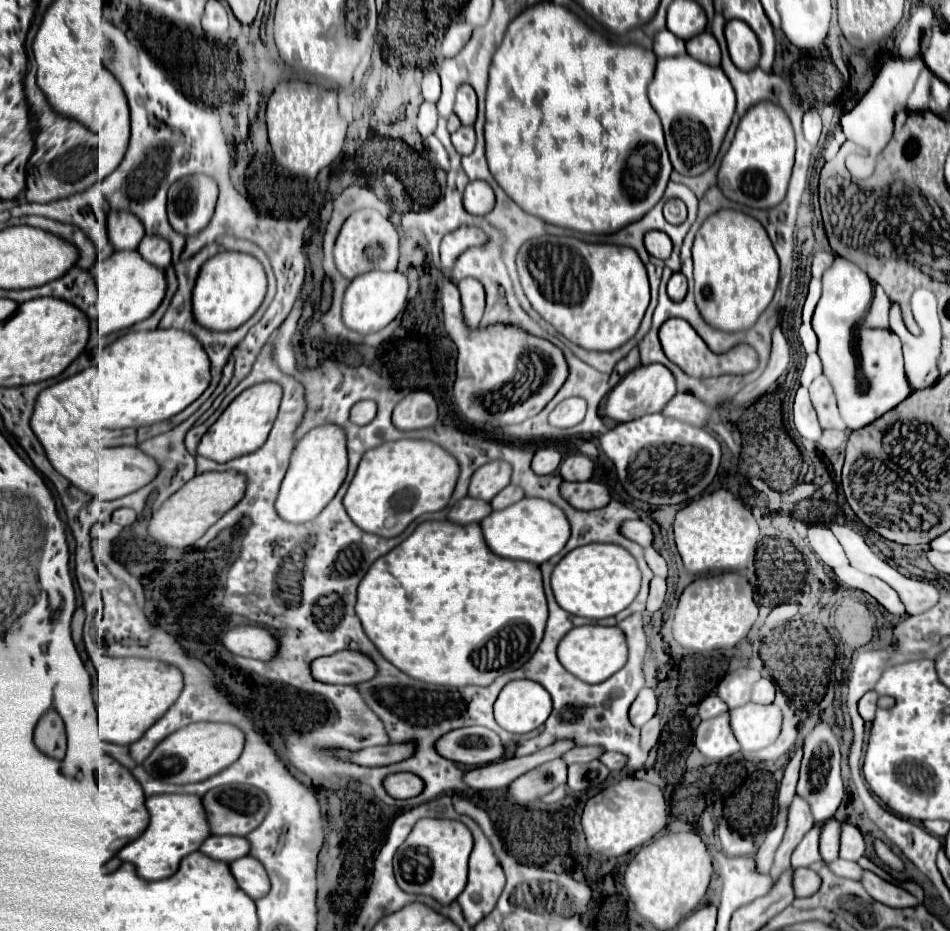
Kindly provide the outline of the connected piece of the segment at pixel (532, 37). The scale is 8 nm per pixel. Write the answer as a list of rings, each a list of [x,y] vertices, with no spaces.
[[[540,2],[536,6],[526,8],[520,16],[512,20],[506,30],[506,36],[496,50],[490,66],[490,82],[488,82],[488,100],[486,100],[486,158],[494,180],[500,188],[524,210],[532,216],[546,220],[548,224],[570,228],[576,232],[590,232],[590,234],[614,234],[628,224],[641,219],[662,198],[667,184],[660,184],[660,160],[656,160],[656,148],[664,148],[664,134],[660,118],[656,116],[654,108],[648,102],[646,88],[654,76],[656,54],[636,44],[618,46],[606,42],[602,36],[592,32],[576,14],[568,8],[558,6],[554,2]]]

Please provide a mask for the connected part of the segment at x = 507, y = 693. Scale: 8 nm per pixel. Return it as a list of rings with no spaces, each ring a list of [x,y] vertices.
[[[530,680],[508,682],[496,704],[496,722],[514,734],[526,734],[546,722],[552,712],[552,698],[548,690]]]

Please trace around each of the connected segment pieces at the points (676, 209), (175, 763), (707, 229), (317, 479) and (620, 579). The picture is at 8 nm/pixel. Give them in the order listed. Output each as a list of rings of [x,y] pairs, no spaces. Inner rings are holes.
[[[668,200],[664,204],[664,218],[670,224],[682,224],[686,220],[686,206],[680,200]]]
[[[196,722],[176,730],[166,740],[162,740],[142,766],[154,778],[164,782],[166,780],[172,784],[202,782],[228,768],[232,762],[236,762],[240,758],[242,748],[244,748],[244,734],[240,732],[240,728],[220,722]]]
[[[722,208],[708,216],[696,232],[694,246],[694,294],[704,320],[724,332],[748,330],[770,304],[778,284],[778,256],[764,226],[738,210]]]
[[[324,424],[324,428],[312,428],[302,436],[290,456],[290,468],[282,482],[276,512],[288,522],[308,522],[316,518],[322,508],[336,496],[342,486],[348,470],[346,456],[346,436],[344,428],[336,428],[336,424]]]
[[[586,544],[568,552],[552,572],[552,592],[560,608],[574,616],[602,620],[632,604],[640,590],[640,568],[634,556],[616,544]]]

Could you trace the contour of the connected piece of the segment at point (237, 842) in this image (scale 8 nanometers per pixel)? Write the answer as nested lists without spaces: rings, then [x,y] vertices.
[[[210,836],[204,844],[202,844],[202,852],[208,854],[210,858],[216,860],[224,860],[224,862],[234,862],[242,856],[248,854],[248,840],[240,838],[240,836]]]

